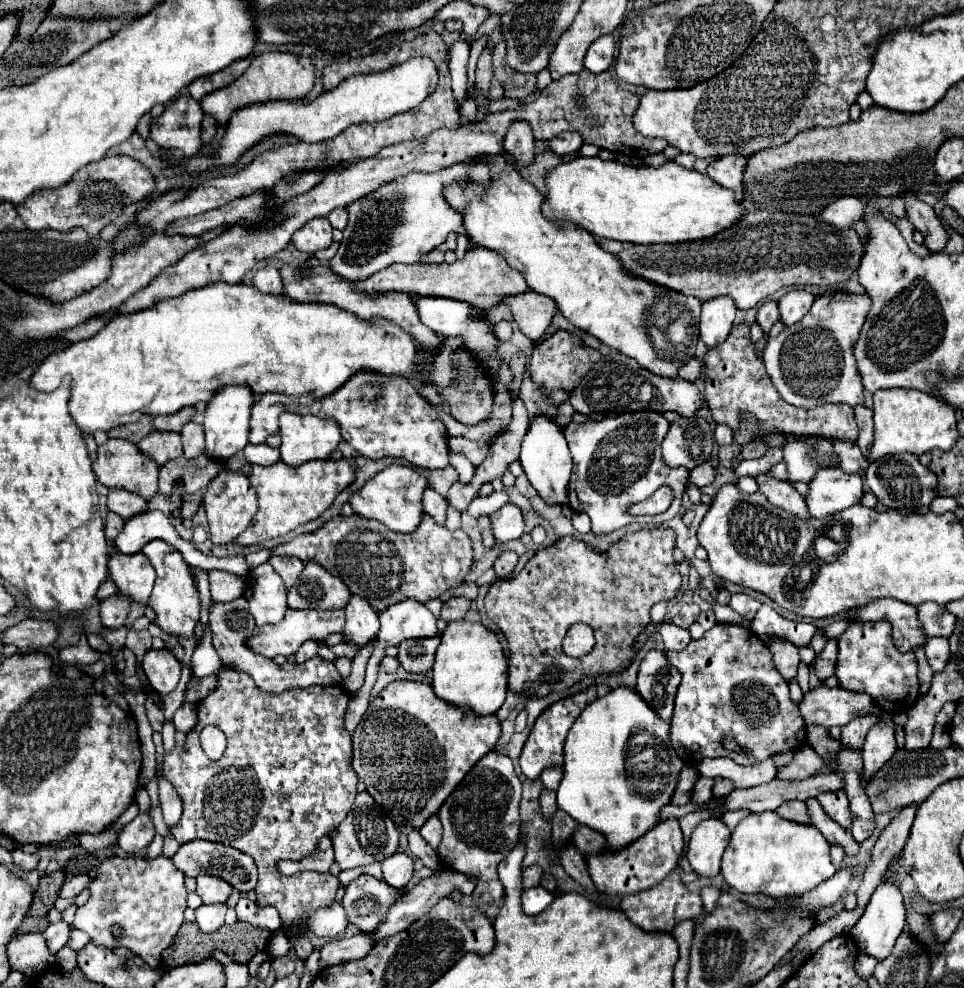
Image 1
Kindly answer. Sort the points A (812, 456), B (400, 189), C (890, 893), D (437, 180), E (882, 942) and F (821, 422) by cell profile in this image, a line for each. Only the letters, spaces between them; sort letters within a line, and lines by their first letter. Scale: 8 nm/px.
A
B D
C E
F

